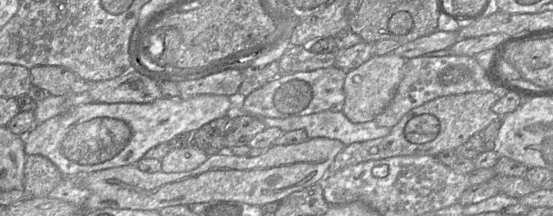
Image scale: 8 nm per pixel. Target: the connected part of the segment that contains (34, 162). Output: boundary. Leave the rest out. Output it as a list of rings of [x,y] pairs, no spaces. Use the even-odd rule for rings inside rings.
[[[27,155],[23,189],[28,197],[48,196],[64,176],[56,165],[42,155]]]

